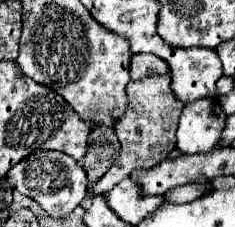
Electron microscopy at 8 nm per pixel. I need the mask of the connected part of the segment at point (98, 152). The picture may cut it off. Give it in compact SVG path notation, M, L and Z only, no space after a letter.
M96 127L88 137L88 153L80 159L88 181L96 183L120 155L120 141L112 127Z

